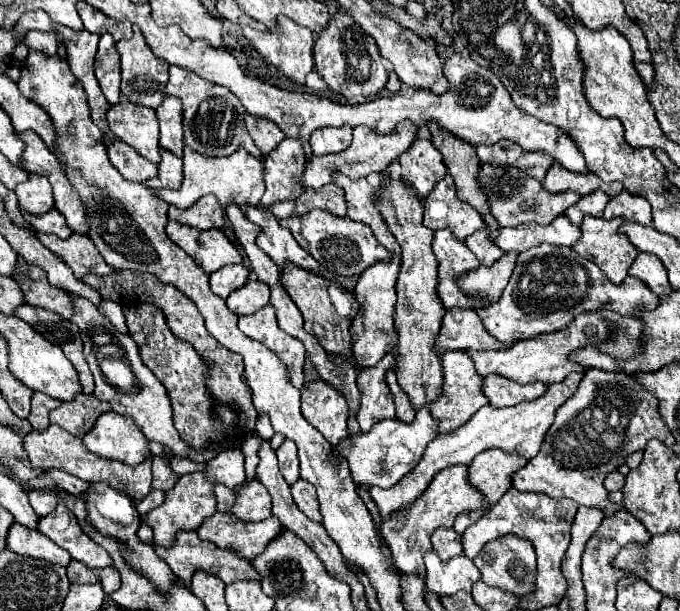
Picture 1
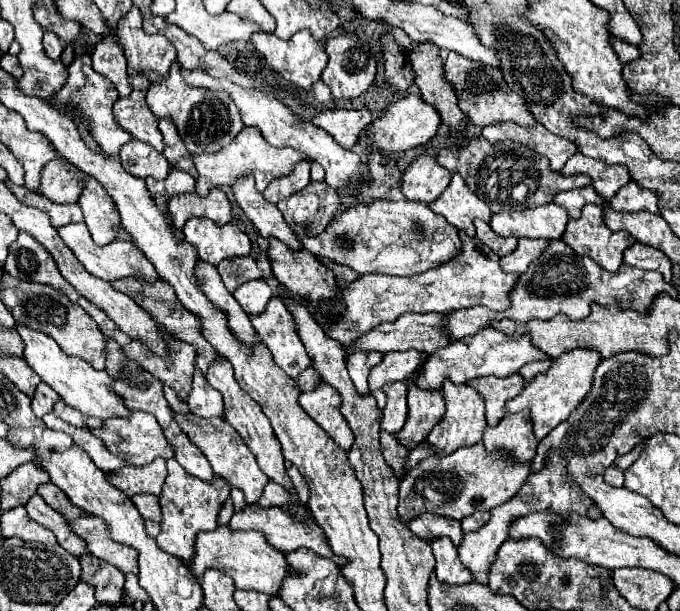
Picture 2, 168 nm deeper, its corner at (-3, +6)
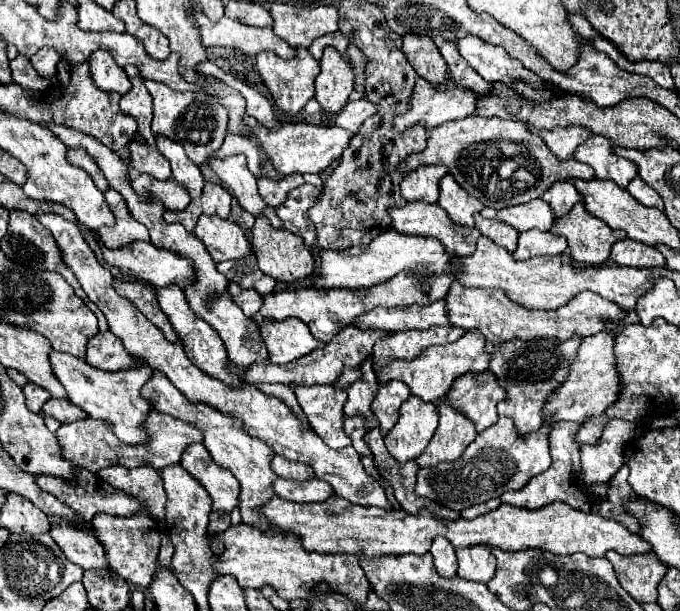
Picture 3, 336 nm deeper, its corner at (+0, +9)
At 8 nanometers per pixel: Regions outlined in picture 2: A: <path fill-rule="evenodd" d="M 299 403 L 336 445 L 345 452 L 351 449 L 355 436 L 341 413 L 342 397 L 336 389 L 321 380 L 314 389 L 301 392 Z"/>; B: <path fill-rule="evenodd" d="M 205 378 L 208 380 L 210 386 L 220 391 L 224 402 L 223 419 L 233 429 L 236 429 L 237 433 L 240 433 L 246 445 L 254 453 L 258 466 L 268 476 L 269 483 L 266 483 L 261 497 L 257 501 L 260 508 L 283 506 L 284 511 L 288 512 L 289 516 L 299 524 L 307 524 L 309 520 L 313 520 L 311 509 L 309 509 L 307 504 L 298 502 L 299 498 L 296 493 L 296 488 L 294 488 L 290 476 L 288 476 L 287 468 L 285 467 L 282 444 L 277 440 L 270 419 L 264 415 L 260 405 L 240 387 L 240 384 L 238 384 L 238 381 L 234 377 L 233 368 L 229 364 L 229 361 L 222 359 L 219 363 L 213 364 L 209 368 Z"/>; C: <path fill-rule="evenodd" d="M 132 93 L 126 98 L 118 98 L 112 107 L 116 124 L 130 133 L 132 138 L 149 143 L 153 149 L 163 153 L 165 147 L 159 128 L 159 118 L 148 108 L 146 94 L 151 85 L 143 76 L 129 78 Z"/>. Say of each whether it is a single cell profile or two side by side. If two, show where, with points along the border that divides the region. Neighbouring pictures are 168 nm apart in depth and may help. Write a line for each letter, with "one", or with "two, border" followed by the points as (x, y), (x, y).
A: one
B: two, border (269, 481), (279, 483), (288, 493), (289, 500), (283, 506)
C: one

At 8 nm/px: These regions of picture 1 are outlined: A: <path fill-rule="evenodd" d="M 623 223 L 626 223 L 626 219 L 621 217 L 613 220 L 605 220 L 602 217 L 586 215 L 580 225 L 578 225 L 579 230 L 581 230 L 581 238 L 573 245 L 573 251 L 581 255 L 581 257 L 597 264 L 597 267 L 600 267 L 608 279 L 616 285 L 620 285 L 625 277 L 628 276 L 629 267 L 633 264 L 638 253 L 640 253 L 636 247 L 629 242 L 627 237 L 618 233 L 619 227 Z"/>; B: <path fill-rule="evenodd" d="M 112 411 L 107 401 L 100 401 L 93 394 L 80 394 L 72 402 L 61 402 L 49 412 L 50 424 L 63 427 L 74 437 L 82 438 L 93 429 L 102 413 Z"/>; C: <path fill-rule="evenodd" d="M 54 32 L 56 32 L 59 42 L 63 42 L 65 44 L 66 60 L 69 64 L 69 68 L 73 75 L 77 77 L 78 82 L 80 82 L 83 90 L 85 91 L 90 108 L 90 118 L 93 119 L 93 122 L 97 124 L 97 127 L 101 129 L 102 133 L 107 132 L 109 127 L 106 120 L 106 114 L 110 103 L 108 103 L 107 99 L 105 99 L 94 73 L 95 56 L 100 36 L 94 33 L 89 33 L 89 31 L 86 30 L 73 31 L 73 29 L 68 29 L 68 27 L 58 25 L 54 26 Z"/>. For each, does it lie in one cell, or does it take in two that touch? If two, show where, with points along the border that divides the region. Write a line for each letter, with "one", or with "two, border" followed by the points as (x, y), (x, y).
A: one
B: one
C: one

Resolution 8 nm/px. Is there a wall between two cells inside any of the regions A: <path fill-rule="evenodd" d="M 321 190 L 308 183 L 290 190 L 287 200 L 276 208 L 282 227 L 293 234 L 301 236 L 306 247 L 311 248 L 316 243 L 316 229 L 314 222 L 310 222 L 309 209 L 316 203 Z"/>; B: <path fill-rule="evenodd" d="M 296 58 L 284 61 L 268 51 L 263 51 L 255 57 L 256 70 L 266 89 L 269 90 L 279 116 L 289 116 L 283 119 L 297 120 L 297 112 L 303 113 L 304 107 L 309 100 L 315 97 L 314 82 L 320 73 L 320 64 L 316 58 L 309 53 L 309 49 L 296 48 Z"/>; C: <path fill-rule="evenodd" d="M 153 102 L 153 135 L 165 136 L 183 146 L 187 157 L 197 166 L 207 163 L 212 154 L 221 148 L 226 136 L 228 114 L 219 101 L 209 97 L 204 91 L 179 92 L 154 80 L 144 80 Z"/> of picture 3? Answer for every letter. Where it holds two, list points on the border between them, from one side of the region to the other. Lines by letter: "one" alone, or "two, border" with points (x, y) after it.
A: one
B: one
C: one

